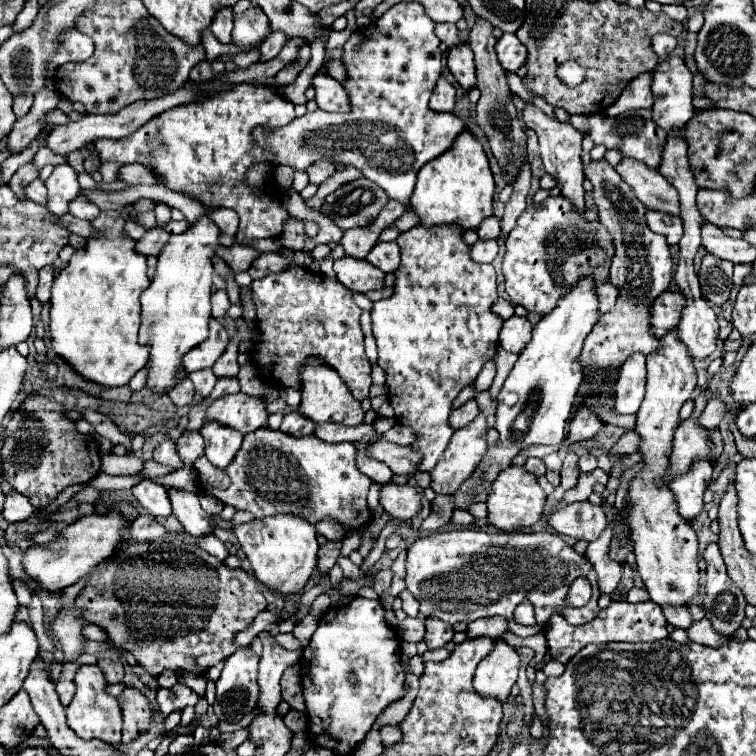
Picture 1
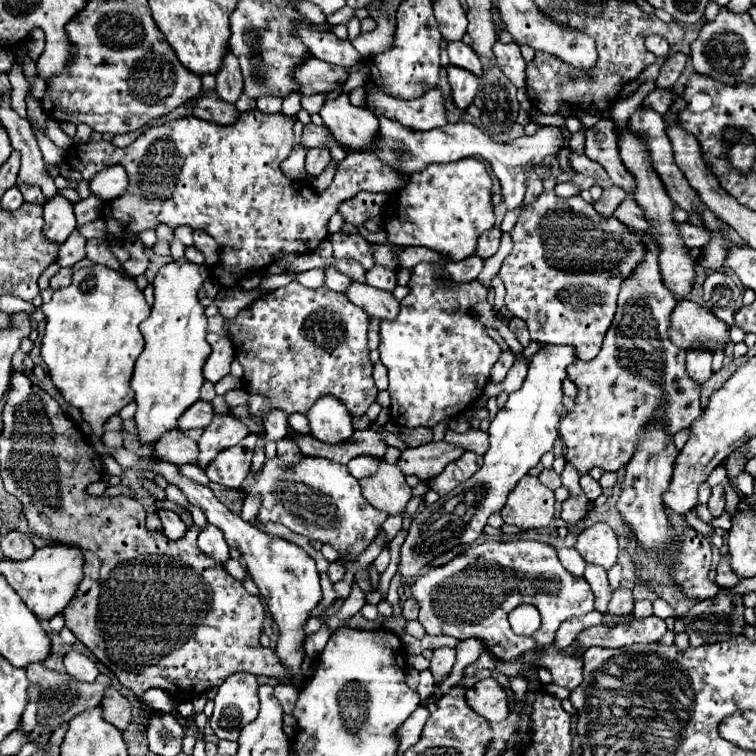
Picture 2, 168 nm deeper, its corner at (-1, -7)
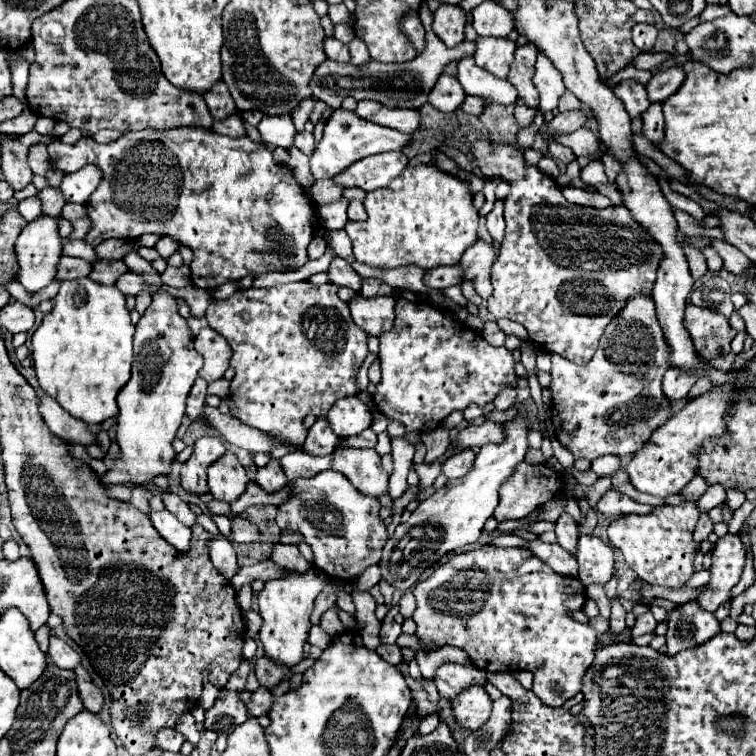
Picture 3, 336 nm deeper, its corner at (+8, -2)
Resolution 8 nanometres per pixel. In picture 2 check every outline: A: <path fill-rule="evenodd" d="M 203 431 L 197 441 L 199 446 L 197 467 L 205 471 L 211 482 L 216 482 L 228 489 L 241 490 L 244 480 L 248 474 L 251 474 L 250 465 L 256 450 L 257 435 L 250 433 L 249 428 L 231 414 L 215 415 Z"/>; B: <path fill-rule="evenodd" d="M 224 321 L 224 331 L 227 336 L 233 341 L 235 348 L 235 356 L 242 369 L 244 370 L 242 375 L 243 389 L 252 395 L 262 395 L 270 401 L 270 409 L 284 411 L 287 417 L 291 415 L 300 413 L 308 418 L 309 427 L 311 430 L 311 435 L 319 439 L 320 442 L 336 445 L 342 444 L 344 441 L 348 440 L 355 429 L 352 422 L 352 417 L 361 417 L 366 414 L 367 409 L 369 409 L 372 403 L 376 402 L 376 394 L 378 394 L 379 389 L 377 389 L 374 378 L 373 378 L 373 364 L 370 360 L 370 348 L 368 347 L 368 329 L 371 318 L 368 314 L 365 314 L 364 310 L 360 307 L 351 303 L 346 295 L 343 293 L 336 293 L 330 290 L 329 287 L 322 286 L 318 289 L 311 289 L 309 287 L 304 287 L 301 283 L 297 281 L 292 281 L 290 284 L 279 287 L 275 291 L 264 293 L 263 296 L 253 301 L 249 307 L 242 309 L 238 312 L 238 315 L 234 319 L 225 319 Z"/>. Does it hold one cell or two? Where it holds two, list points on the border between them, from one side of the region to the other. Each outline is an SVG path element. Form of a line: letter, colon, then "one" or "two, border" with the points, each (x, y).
A: two, border (249, 432), (236, 444), (222, 450), (209, 463), (205, 471)
B: two, border (307, 415), (306, 413), (310, 407), (320, 397), (328, 394), (341, 402), (352, 416)

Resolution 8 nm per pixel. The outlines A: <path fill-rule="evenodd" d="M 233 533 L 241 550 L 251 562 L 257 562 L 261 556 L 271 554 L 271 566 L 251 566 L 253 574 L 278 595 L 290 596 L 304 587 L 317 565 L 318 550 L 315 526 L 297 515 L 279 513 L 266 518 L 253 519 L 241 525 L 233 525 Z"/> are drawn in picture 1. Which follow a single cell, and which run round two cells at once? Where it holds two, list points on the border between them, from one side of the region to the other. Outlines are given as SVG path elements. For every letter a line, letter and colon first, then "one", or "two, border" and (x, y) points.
A: one

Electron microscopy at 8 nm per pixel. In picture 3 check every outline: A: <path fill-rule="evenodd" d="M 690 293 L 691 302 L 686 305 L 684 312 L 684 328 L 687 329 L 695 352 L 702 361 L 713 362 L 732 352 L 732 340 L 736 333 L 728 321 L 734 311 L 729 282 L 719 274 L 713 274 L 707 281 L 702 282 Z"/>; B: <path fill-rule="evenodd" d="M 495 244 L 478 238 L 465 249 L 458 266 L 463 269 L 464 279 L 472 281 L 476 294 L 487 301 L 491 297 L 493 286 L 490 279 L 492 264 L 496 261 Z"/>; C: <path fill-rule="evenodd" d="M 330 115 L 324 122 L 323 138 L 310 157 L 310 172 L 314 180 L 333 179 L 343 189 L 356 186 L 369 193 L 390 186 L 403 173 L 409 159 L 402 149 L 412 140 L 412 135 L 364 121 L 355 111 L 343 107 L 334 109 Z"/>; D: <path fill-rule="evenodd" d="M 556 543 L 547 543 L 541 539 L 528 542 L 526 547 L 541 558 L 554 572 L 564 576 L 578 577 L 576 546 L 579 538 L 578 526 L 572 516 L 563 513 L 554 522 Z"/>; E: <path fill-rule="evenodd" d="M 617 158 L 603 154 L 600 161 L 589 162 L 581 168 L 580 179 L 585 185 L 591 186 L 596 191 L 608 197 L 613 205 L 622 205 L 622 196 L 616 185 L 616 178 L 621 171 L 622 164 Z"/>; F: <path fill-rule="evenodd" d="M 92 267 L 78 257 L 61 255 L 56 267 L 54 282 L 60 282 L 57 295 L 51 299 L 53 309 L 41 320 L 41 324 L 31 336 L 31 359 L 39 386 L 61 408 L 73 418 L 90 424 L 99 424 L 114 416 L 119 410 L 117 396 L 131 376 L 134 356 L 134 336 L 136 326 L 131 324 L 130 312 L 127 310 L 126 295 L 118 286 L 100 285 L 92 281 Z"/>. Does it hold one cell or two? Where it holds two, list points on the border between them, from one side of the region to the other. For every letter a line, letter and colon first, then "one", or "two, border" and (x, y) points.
A: two, border (689, 303), (714, 309), (728, 318)
B: one
C: two, border (401, 151), (381, 151), (366, 155), (337, 173), (333, 179)
D: two, border (555, 543), (558, 543), (575, 556)
E: two, border (601, 161), (604, 174), (615, 183)
F: two, border (89, 275), (65, 279), (60, 282)

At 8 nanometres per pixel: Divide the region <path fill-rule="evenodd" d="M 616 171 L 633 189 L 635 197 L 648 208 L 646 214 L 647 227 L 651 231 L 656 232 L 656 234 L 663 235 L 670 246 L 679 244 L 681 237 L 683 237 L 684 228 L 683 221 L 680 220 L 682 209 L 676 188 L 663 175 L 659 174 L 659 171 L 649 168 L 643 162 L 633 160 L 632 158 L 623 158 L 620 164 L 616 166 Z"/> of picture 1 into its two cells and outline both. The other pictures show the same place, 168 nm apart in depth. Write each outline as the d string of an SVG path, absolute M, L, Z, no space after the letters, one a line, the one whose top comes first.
M623 158L616 166L616 171L648 210L665 212L673 217L682 216L676 188L659 171L632 158Z
M648 210L646 214L647 227L656 234L663 235L670 246L679 244L683 237L683 221L680 217L667 215L665 212Z

